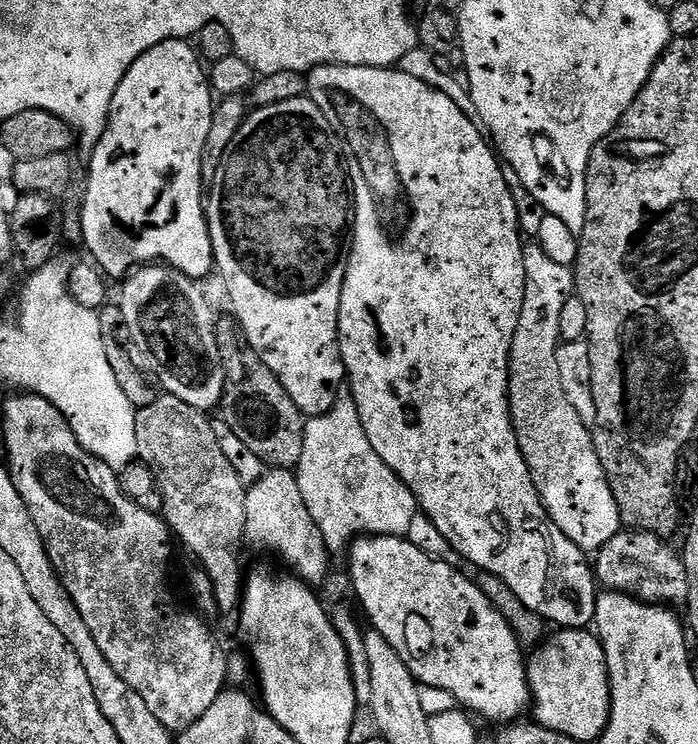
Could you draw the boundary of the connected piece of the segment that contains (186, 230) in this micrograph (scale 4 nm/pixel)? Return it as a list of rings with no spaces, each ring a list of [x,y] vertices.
[[[167,40],[142,54],[130,70],[122,78],[118,90],[114,94],[114,102],[110,102],[108,124],[104,127],[98,146],[90,154],[92,160],[88,164],[88,181],[84,184],[84,205],[80,208],[80,232],[84,235],[84,244],[88,247],[91,259],[105,277],[120,276],[124,278],[133,270],[145,265],[168,264],[182,274],[193,278],[201,278],[208,271],[213,271],[214,257],[212,254],[212,239],[208,233],[208,218],[206,215],[206,181],[202,174],[202,150],[206,146],[206,134],[210,134],[214,93],[210,83],[209,73],[202,63],[202,57],[188,40]]]

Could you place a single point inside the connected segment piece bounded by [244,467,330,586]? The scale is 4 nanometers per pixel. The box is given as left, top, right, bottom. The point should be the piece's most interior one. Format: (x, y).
(276, 517)

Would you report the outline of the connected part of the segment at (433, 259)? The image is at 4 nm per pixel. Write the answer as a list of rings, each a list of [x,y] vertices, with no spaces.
[[[323,64],[307,73],[306,79],[307,99],[314,101],[318,110],[326,114],[326,122],[330,122],[330,126],[334,126],[340,135],[350,173],[350,187],[354,193],[352,253],[342,286],[338,330],[346,384],[358,406],[358,418],[362,422],[362,430],[366,430],[366,438],[370,438],[370,446],[374,446],[378,458],[382,458],[382,462],[386,462],[386,466],[390,466],[390,470],[394,470],[394,474],[406,482],[414,494],[419,511],[428,516],[438,530],[442,530],[442,538],[446,538],[446,542],[450,542],[454,550],[462,554],[462,558],[469,560],[480,572],[502,578],[502,582],[506,582],[506,586],[510,586],[510,590],[514,590],[514,594],[518,594],[518,598],[522,598],[522,602],[526,602],[526,606],[530,606],[530,610],[534,610],[534,614],[541,616],[549,625],[556,624],[557,629],[587,629],[596,619],[598,581],[593,565],[586,553],[574,546],[574,542],[570,542],[570,538],[566,538],[566,534],[562,534],[562,530],[558,530],[548,516],[526,466],[526,458],[522,458],[512,425],[512,414],[502,410],[500,288],[508,284],[508,247],[520,240],[520,216],[516,213],[516,200],[512,197],[509,177],[499,155],[477,121],[468,118],[446,94],[411,77],[399,67]]]

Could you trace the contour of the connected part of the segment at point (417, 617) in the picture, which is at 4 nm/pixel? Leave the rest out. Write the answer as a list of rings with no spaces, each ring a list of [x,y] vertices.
[[[362,536],[351,545],[351,552],[352,588],[356,591],[356,596],[360,599],[361,606],[364,607],[365,613],[363,612],[363,615],[366,620],[366,615],[368,615],[369,621],[367,620],[367,623],[375,631],[380,632],[382,638],[386,638],[386,642],[390,642],[390,646],[394,646],[394,650],[398,650],[402,662],[406,662],[406,666],[414,679],[426,686],[434,686],[438,690],[446,690],[456,699],[457,705],[461,709],[467,710],[472,714],[481,712],[486,719],[493,720],[496,726],[507,726],[519,721],[523,717],[520,715],[524,711],[526,713],[529,711],[530,705],[533,703],[533,694],[532,688],[528,684],[528,665],[526,663],[526,653],[524,654],[525,649],[522,647],[519,638],[514,634],[514,630],[510,630],[506,618],[502,618],[502,614],[490,602],[490,598],[486,598],[486,594],[482,594],[482,590],[477,586],[475,579],[462,575],[461,572],[454,570],[446,562],[435,560],[430,554],[418,550],[418,546],[414,546],[403,536]]]

